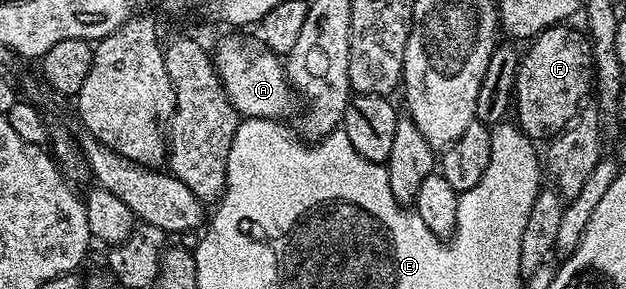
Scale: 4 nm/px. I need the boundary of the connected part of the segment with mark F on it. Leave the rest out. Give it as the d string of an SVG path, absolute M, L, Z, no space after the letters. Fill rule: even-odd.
M561 23L543 29L531 38L529 47L519 58L514 90L514 117L520 129L533 142L544 143L556 137L566 123L585 104L594 81L592 45L583 32ZM541 141L541 142L540 142Z

